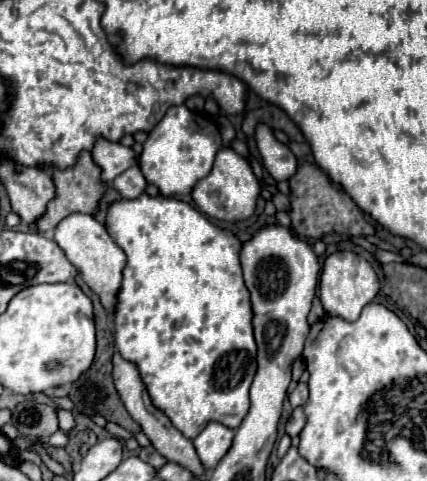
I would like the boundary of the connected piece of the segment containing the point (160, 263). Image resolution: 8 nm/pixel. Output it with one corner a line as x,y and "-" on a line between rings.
140,194
134,200
116,200
108,206
106,212
106,230
112,236
112,240
124,250
126,254
126,266
122,270
122,284
120,284
120,292
116,294
116,306
114,306
114,314
112,314
112,322
114,322
114,342
116,342
116,350
120,352
120,356
132,364
136,364
142,384
152,400
152,404
166,414
166,418
172,422
172,426
176,426
186,438
194,440
196,434
200,434
200,430
204,430
204,426
208,422
220,422
228,428
236,428
240,426
244,414
248,412
250,400
248,400
248,390
256,372
256,342
254,342
254,332
252,332
252,302
250,302
250,294
248,288
244,284
242,278
242,268
240,268
240,246
242,242
234,236
232,230
220,228
216,224
212,224
204,214
200,214
200,210
192,208
190,204
176,200
176,198
164,198
164,196
150,196
150,194

